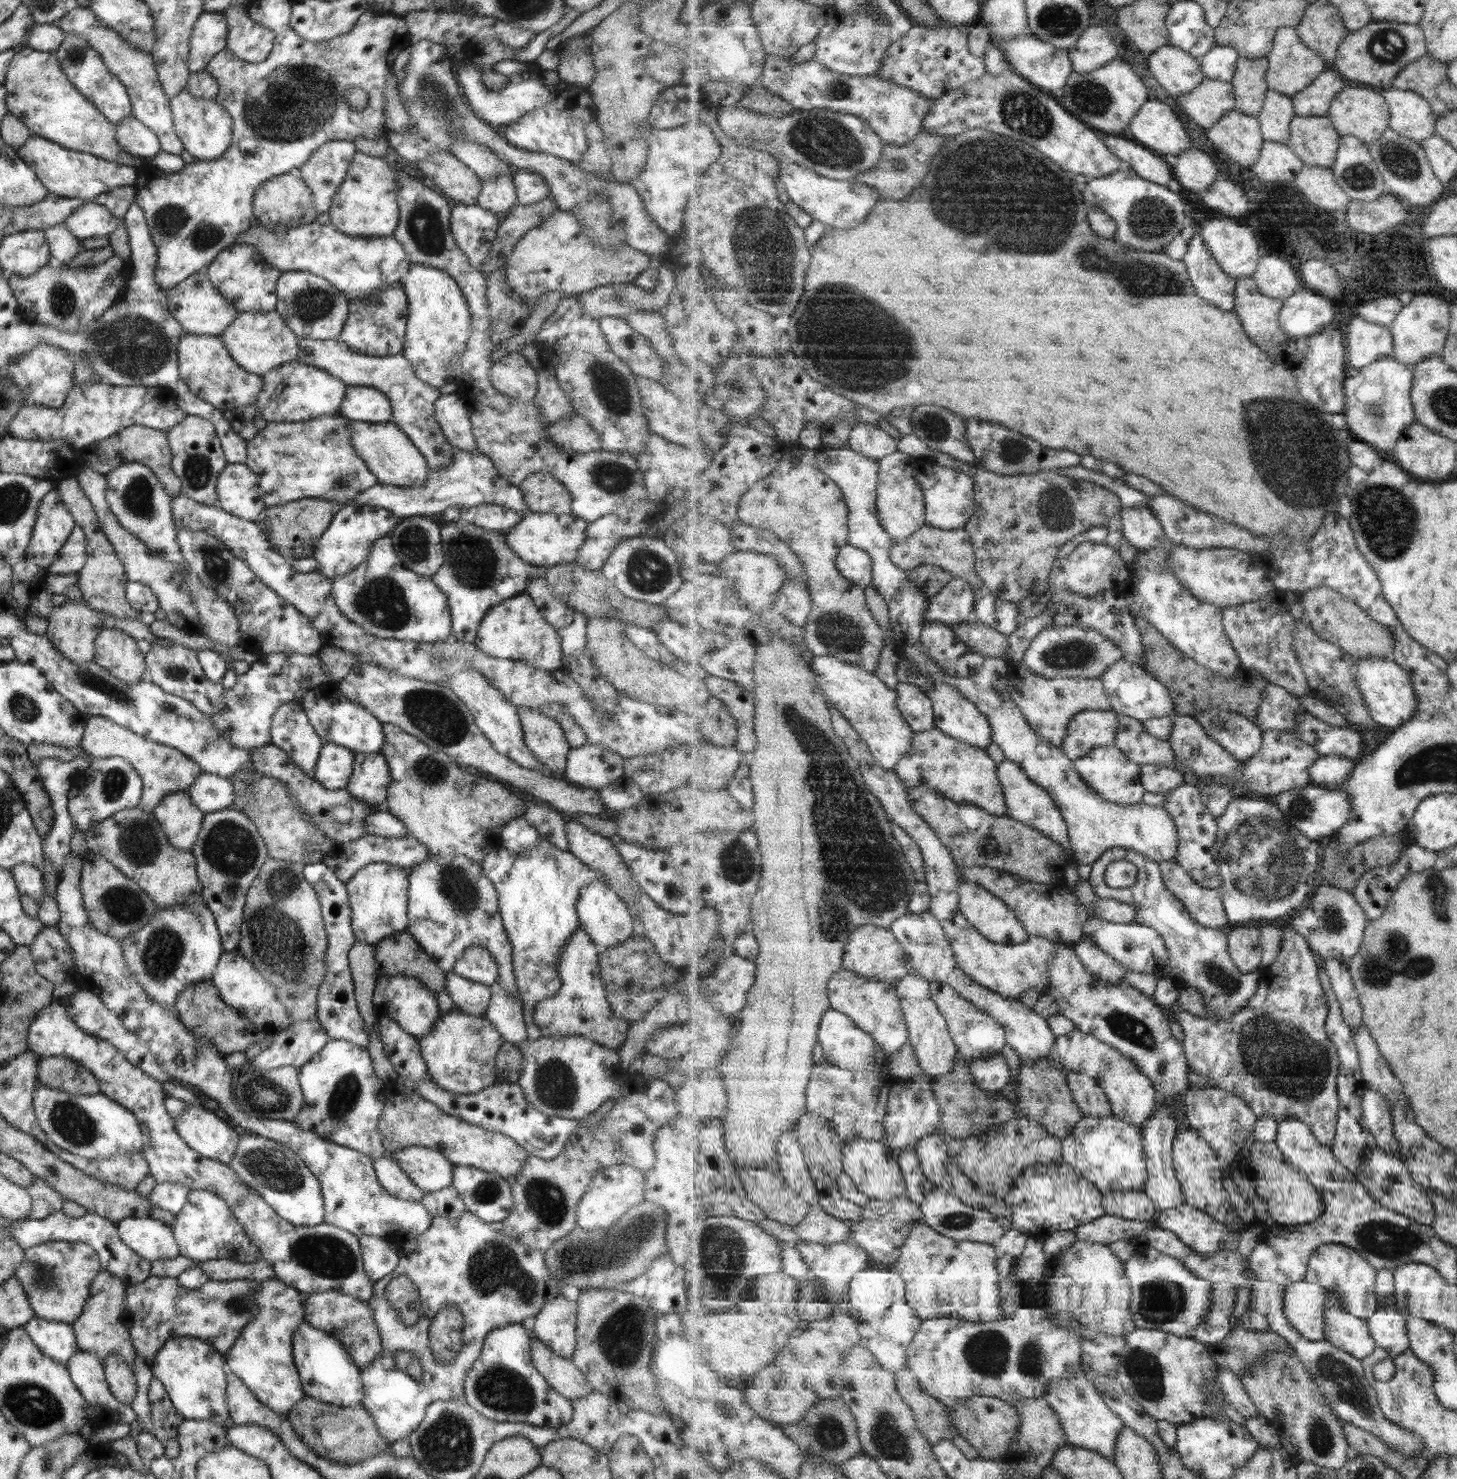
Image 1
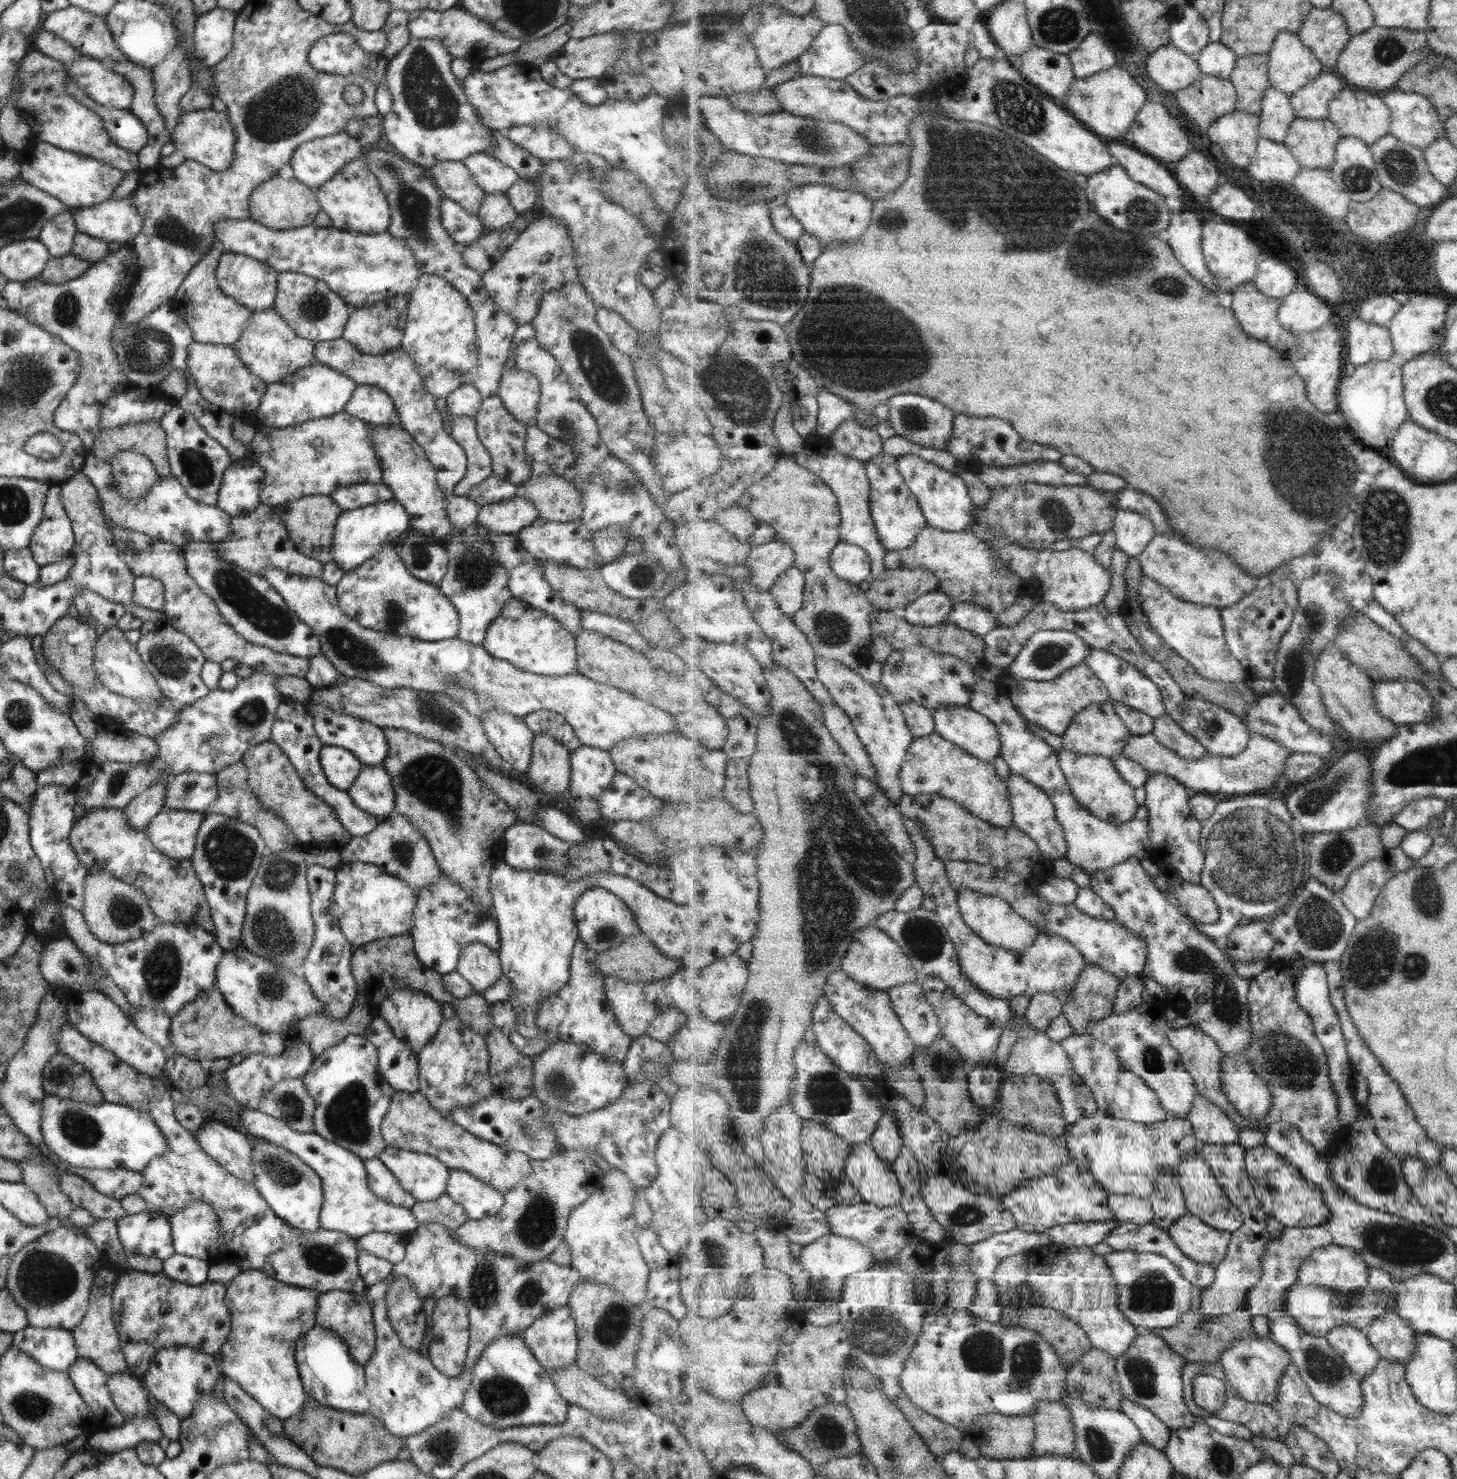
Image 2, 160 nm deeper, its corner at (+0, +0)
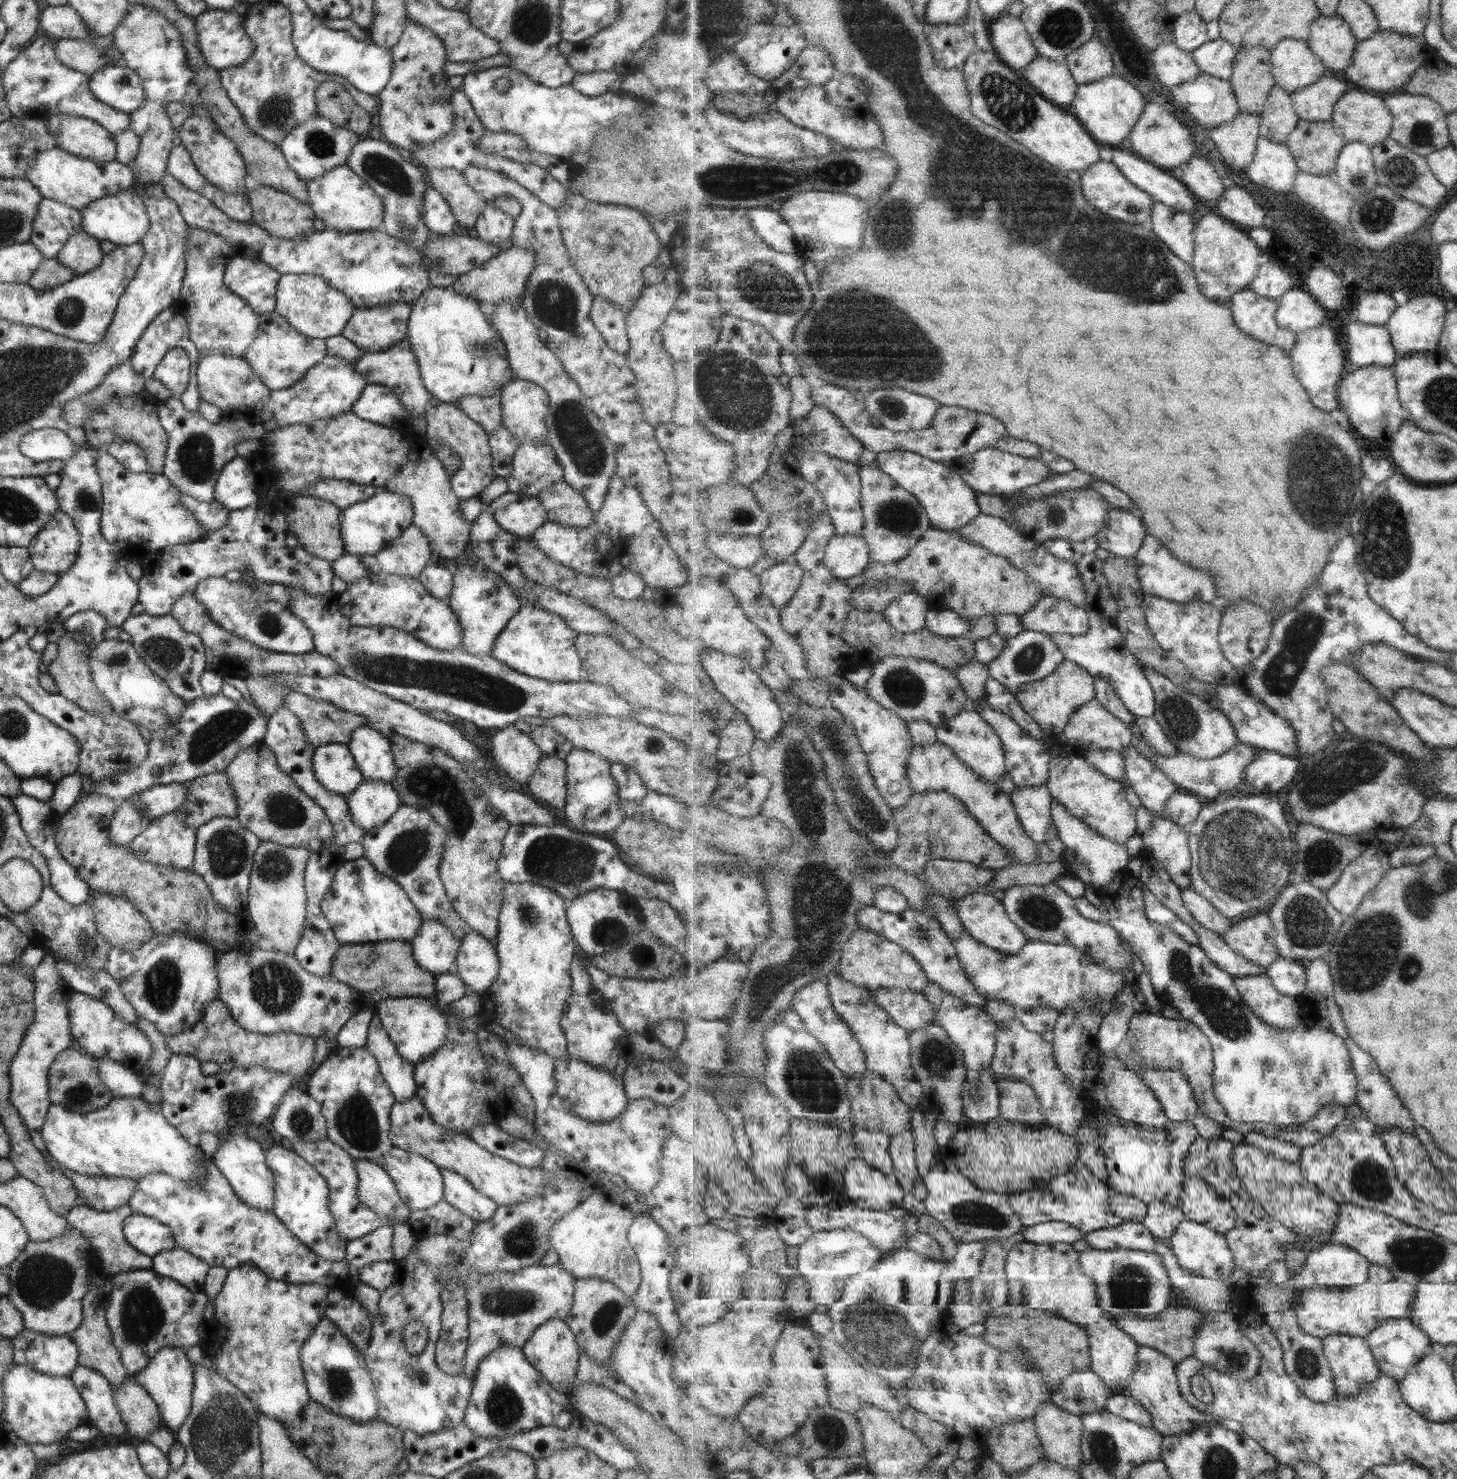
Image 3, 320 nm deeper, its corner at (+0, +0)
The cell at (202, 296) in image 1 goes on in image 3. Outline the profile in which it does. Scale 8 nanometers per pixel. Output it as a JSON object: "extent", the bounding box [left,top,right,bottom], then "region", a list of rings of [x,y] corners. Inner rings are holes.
{"extent":[170,227,259,357],"region":[[[187,227],[184,240],[185,276],[178,298],[170,305],[186,320],[189,339],[199,354],[225,354],[243,357],[257,337],[259,316],[223,286],[223,272],[232,248],[214,232]]]}

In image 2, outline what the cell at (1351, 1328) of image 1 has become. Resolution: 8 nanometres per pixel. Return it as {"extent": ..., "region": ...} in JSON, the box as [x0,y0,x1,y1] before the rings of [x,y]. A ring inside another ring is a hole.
{"extent":[1326,1326,1382,1377],"region":[[[1336,1326],[1327,1333],[1326,1339],[1343,1355],[1345,1365],[1359,1377],[1369,1377],[1382,1359],[1367,1340],[1365,1330],[1354,1326]]]}

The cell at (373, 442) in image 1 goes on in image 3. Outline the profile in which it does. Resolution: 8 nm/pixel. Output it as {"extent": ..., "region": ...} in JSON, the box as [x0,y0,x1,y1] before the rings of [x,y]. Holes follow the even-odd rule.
{"extent":[383,446,472,561],"region":[[[429,446],[420,450],[429,458],[421,457],[419,468],[413,469],[411,460],[405,462],[401,472],[388,480],[383,488],[391,492],[405,494],[412,502],[413,518],[412,524],[421,529],[428,538],[428,546],[436,558],[456,561],[465,557],[465,548],[470,544],[469,533],[472,523],[462,517],[459,510],[460,500],[453,494],[450,487],[450,475],[445,470],[440,460],[433,456]]]}

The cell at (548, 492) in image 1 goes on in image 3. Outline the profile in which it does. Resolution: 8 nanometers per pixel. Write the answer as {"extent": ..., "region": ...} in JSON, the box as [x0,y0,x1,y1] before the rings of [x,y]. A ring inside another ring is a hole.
{"extent":[535,480,593,528],"region":[[[562,480],[545,485],[535,498],[544,506],[549,522],[575,528],[592,526],[593,512],[585,499]]]}

